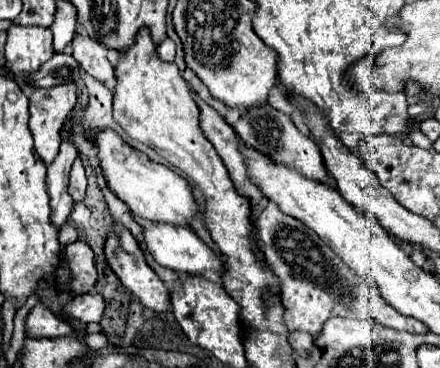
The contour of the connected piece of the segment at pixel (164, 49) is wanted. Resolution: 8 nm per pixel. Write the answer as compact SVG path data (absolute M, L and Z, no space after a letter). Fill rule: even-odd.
M166 37L166 39L158 45L158 55L160 55L160 59L164 59L164 61L172 61L172 59L174 59L174 53L176 53L176 45L174 45L174 41L172 41L170 37Z

